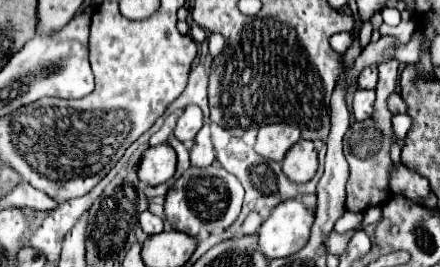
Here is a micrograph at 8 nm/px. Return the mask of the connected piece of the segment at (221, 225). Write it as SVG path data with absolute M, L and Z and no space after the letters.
M188 167L184 175L168 189L164 203L164 217L172 229L184 231L188 235L198 235L200 231L214 231L230 227L242 207L244 189L240 181L222 167Z

